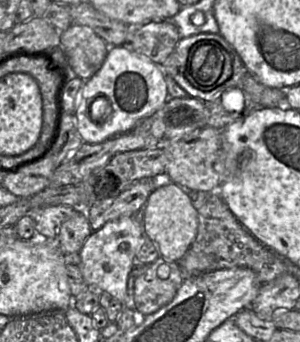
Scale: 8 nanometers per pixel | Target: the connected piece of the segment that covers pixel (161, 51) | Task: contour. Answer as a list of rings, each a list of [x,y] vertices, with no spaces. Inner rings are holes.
[[[167,20],[127,26],[130,48],[157,65],[165,62],[180,40],[178,28]]]

